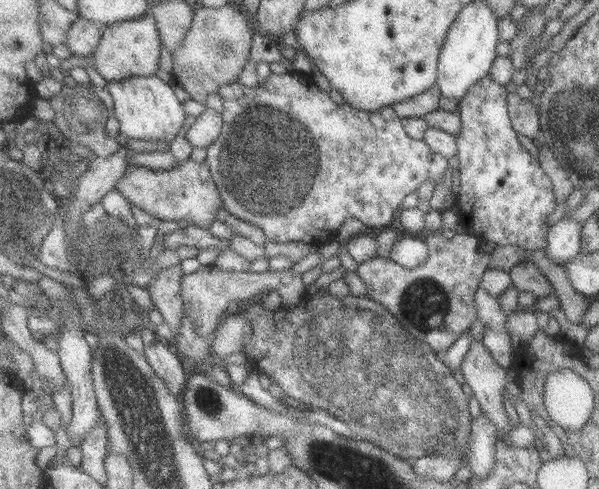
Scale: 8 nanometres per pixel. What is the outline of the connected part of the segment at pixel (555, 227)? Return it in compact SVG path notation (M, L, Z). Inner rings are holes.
M562 219L551 225L548 233L548 248L545 253L557 265L564 266L570 259L580 254L582 246L582 223Z

